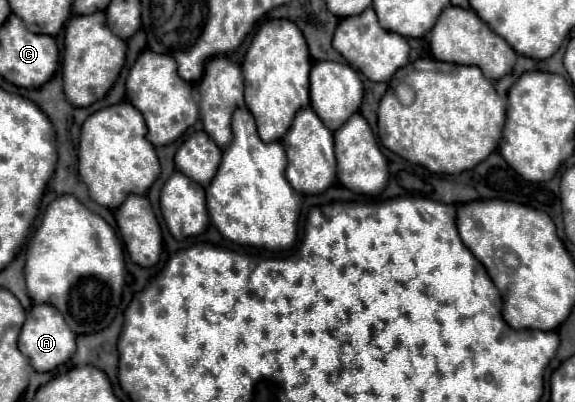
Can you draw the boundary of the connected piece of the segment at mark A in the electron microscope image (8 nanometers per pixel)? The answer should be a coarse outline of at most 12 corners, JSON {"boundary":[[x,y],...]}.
{"boundary":[[35,304],[19,350],[37,372],[75,352],[75,332],[51,304]]}

